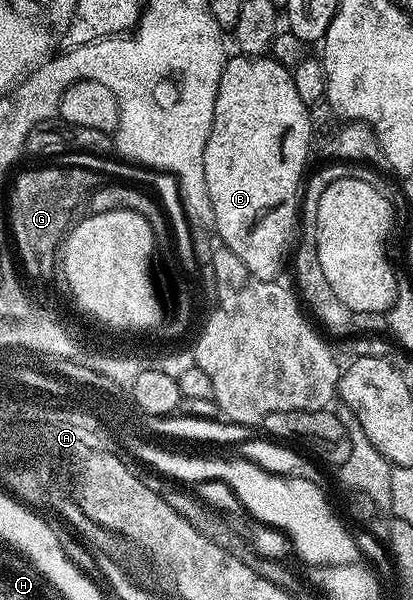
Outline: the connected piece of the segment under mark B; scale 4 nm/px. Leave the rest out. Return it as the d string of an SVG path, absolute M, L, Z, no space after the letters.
M270 55L237 56L231 56L227 60L220 75L212 131L204 147L204 179L208 183L208 199L212 199L213 228L218 229L218 237L226 244L225 248L234 253L236 259L240 259L240 263L244 263L244 267L248 267L248 271L256 279L278 281L282 268L285 265L287 268L288 258L296 241L299 214L270 212L281 205L299 204L300 190L307 172L306 160L310 153L312 157L310 111L300 99L294 74L287 66L281 65Z

